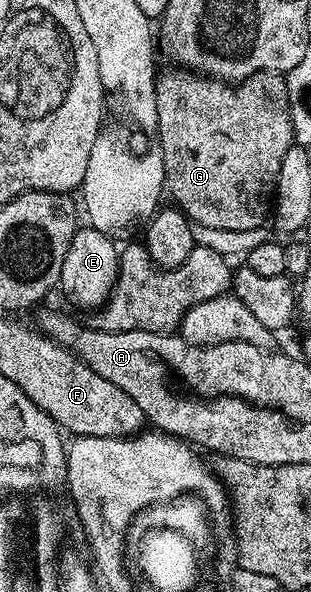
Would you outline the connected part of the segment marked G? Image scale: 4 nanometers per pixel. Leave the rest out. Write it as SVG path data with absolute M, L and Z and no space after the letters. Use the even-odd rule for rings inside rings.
M174 70L178 72L166 72L157 77L154 89L156 90L156 114L158 115L158 126L156 129L156 135L158 135L158 144L157 147L162 153L162 161L164 162L164 170L166 171L166 183L165 187L168 189L169 195L170 192L174 195L173 203L177 207L181 208L183 212L186 213L187 217L193 222L200 223L202 226L210 226L213 229L219 230L255 230L255 228L265 225L267 223L266 215L268 217L272 212L272 201L275 199L276 189L278 187L278 175L281 170L281 163L284 162L284 156L288 152L289 148L295 145L294 142L294 118L290 114L290 99L288 98L288 90L286 89L286 78L285 75L276 73L276 72L257 72L252 74L246 80L239 80L237 83L233 84L224 80L215 80L205 74L195 74L190 70Z

